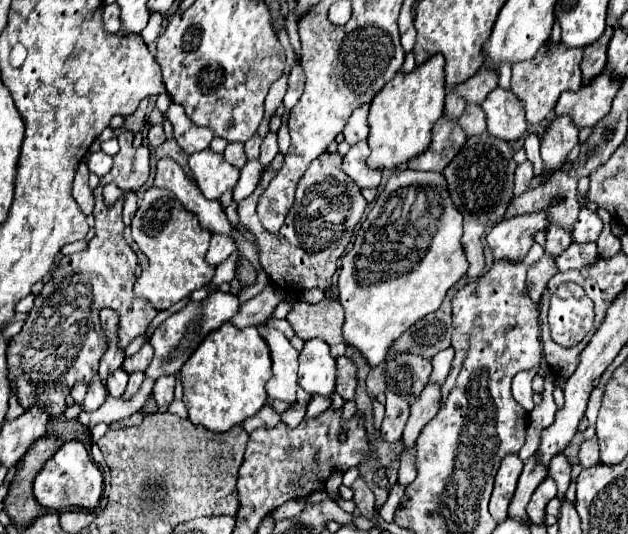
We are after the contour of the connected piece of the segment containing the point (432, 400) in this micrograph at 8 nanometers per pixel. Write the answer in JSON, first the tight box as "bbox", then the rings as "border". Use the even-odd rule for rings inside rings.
{"bbox":[402,382,440,446],"border":[[[428,382],[426,388],[422,390],[422,394],[418,396],[418,400],[410,406],[410,418],[404,426],[404,434],[402,440],[406,446],[414,446],[418,432],[424,428],[426,422],[432,420],[432,416],[436,416],[440,408],[440,384]]]}

